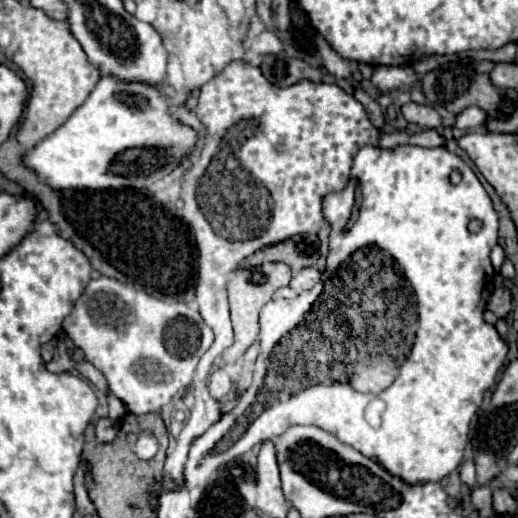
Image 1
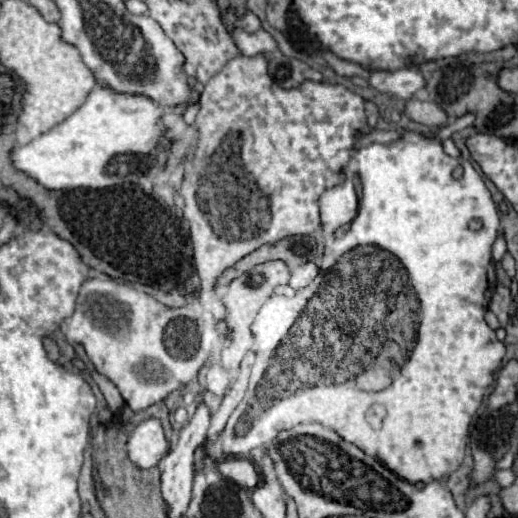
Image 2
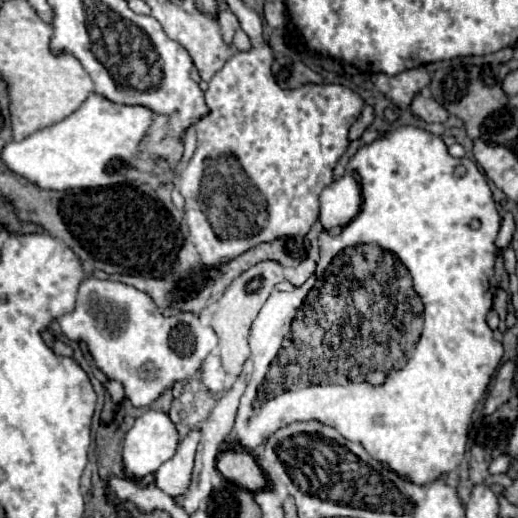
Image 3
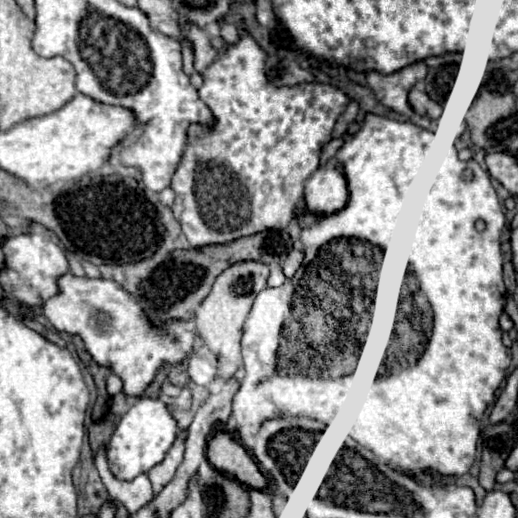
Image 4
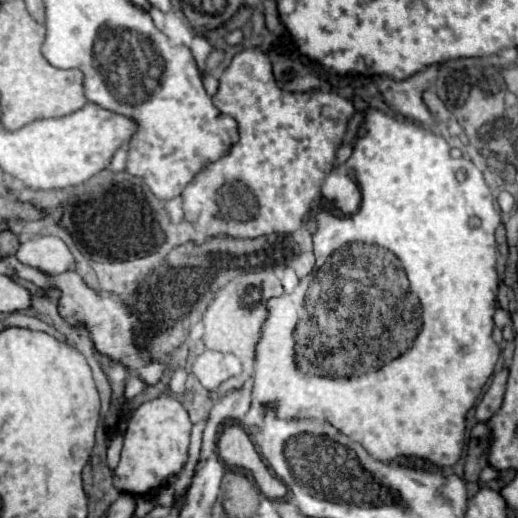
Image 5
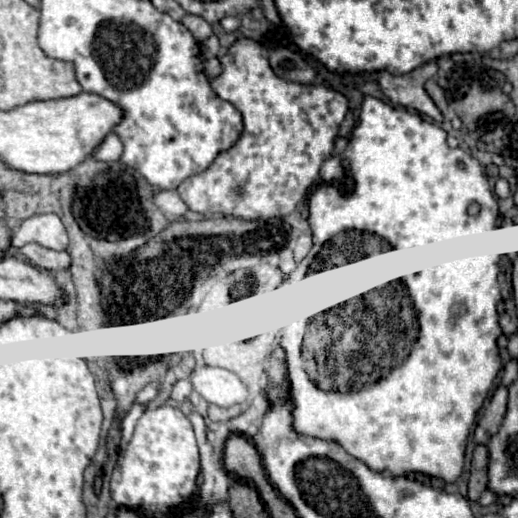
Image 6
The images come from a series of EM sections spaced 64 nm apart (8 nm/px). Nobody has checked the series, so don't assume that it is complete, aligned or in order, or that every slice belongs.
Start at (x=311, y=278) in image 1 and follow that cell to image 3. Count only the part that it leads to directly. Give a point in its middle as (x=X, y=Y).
(x=302, y=273)

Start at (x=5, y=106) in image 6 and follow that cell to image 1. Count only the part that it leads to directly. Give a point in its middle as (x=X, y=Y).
(x=62, y=78)

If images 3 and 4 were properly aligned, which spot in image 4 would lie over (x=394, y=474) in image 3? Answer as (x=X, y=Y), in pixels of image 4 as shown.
(x=404, y=479)

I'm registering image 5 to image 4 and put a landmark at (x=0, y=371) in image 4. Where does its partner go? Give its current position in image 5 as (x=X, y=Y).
(x=10, y=376)

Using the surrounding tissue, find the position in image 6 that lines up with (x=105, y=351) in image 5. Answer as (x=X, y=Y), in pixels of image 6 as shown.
(x=107, y=363)

